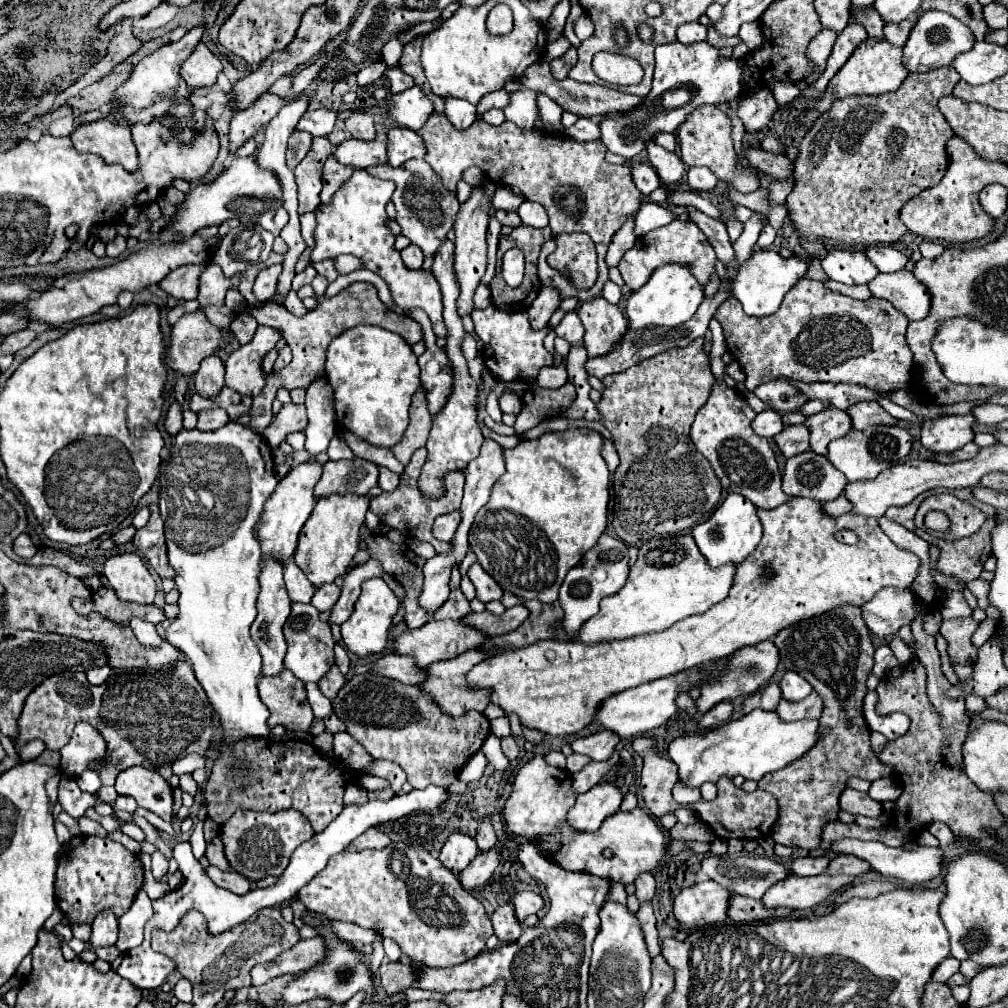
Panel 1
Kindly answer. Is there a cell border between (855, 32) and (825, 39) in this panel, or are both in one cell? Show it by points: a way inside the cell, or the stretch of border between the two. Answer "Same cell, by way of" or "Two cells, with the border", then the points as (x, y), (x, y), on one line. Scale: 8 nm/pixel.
Two cells, with the border (812, 86), (825, 73), (825, 68), (828, 59), (830, 58), (834, 43), (836, 42), (838, 35)

